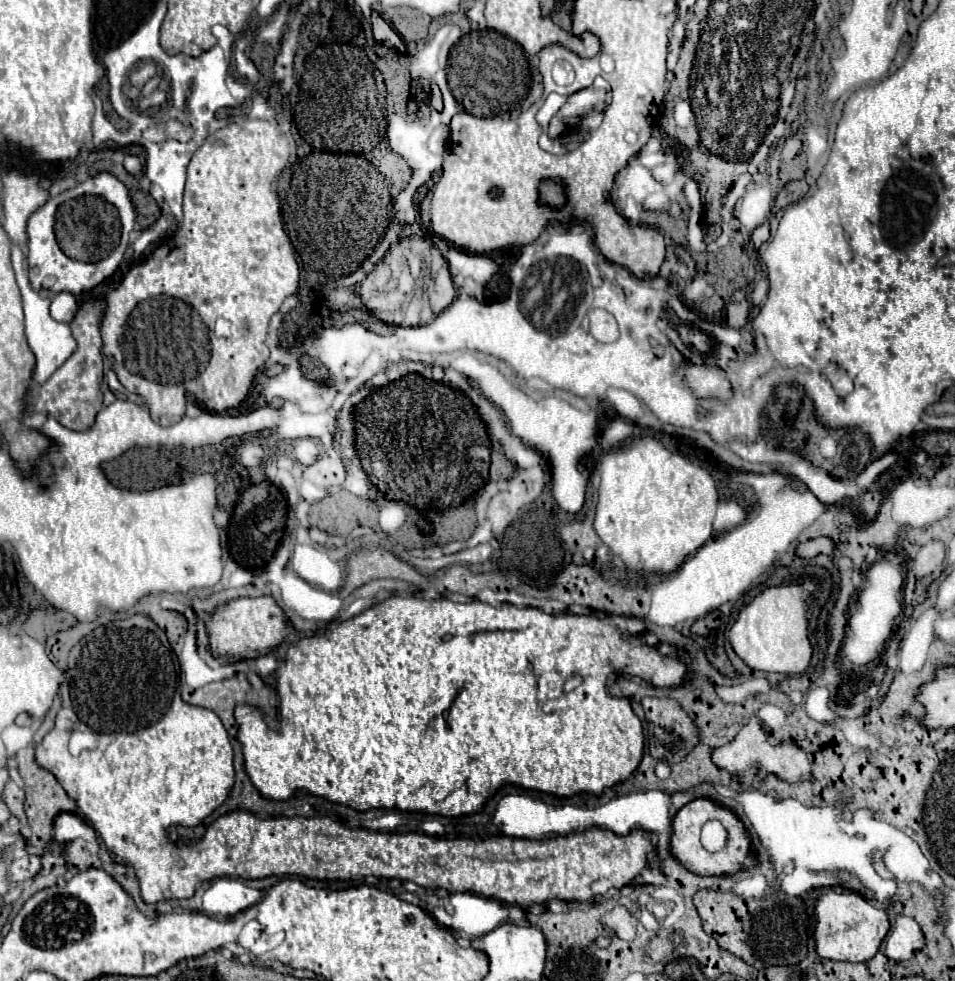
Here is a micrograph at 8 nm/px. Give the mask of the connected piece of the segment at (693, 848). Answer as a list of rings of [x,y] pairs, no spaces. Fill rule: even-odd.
[[[695,797],[693,801],[689,801],[687,805],[683,805],[677,815],[673,817],[671,823],[671,837],[669,837],[669,849],[671,855],[675,859],[681,861],[681,865],[697,875],[725,875],[725,877],[733,877],[735,873],[743,871],[743,869],[751,869],[757,865],[757,855],[753,853],[751,847],[751,837],[749,833],[745,833],[745,825],[743,821],[737,817],[737,813],[725,805],[715,803],[709,797]],[[709,819],[719,819],[721,823],[729,823],[729,845],[719,851],[719,853],[707,853],[699,841],[699,833],[703,823],[707,823]]]

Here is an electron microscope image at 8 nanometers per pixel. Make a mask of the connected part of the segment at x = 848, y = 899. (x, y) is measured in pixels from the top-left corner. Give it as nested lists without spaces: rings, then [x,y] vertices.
[[[829,887],[823,895],[815,901],[815,949],[817,955],[831,961],[867,961],[871,959],[881,941],[885,939],[889,931],[889,915],[887,909],[875,907],[865,897],[861,897],[855,891],[837,893],[833,887]]]

